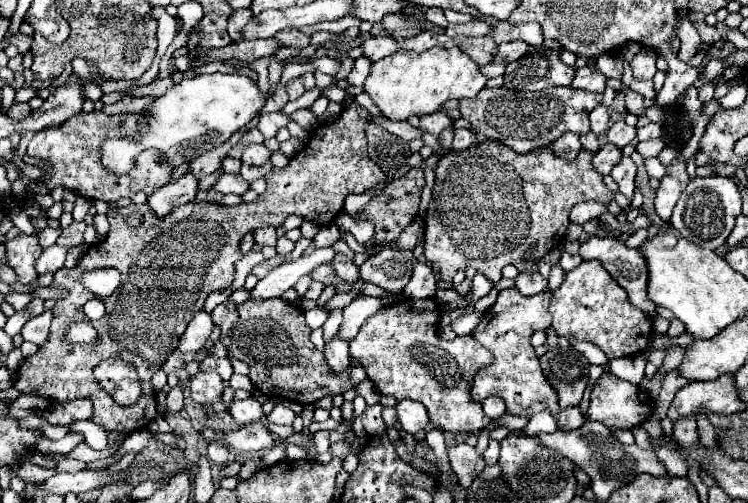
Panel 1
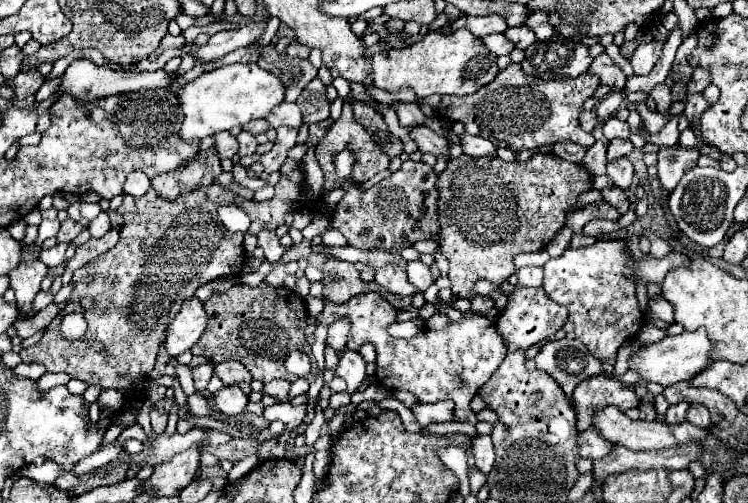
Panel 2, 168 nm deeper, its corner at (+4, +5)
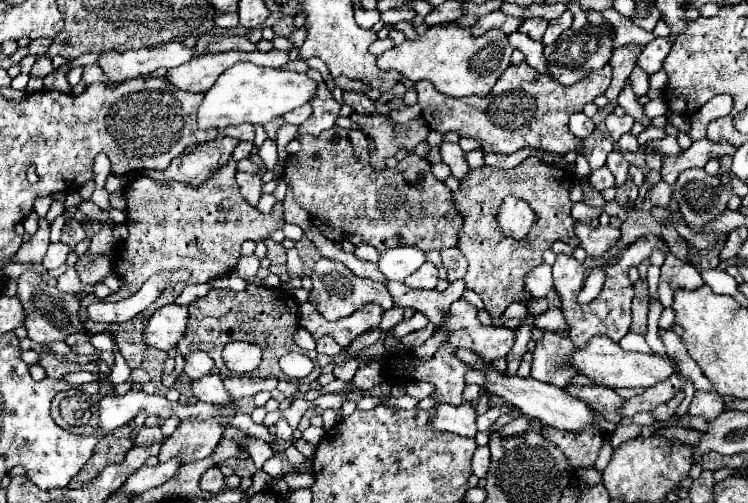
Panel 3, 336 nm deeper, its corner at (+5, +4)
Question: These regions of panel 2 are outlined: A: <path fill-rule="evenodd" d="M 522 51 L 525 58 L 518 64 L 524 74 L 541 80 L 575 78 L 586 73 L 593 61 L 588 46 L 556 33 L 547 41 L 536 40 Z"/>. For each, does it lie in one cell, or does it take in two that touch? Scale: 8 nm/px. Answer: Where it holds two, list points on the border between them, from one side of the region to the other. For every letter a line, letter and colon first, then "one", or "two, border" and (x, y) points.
A: one

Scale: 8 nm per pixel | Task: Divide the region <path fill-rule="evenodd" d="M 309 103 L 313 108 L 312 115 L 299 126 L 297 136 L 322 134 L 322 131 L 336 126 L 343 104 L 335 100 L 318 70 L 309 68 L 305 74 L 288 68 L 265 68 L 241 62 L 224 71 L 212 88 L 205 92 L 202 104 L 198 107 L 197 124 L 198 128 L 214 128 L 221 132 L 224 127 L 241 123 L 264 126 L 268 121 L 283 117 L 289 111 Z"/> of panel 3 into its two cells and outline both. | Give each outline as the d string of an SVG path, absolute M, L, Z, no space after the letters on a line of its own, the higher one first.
M250 62L237 63L224 71L212 88L205 92L197 112L198 128L214 128L222 132L224 127L241 123L264 126L268 121L309 104L315 96L317 81L305 73L288 68L259 67Z
M309 68L307 75L317 81L317 96L312 98L310 102L313 108L312 115L299 126L297 136L302 134L318 135L322 134L322 131L335 127L343 106L341 102L335 100L318 70Z

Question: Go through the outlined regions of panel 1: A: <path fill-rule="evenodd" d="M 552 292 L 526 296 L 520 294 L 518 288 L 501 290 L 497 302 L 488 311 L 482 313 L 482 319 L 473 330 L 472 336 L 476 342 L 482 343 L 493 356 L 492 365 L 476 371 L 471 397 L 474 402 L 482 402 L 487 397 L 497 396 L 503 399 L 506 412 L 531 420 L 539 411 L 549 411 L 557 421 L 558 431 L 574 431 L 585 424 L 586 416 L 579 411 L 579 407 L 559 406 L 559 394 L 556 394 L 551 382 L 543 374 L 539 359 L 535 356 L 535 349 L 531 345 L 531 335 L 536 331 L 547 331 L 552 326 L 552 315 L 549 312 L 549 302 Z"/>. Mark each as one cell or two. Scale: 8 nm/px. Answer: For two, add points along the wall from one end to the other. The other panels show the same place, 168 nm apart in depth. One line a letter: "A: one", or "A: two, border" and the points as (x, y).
A: one

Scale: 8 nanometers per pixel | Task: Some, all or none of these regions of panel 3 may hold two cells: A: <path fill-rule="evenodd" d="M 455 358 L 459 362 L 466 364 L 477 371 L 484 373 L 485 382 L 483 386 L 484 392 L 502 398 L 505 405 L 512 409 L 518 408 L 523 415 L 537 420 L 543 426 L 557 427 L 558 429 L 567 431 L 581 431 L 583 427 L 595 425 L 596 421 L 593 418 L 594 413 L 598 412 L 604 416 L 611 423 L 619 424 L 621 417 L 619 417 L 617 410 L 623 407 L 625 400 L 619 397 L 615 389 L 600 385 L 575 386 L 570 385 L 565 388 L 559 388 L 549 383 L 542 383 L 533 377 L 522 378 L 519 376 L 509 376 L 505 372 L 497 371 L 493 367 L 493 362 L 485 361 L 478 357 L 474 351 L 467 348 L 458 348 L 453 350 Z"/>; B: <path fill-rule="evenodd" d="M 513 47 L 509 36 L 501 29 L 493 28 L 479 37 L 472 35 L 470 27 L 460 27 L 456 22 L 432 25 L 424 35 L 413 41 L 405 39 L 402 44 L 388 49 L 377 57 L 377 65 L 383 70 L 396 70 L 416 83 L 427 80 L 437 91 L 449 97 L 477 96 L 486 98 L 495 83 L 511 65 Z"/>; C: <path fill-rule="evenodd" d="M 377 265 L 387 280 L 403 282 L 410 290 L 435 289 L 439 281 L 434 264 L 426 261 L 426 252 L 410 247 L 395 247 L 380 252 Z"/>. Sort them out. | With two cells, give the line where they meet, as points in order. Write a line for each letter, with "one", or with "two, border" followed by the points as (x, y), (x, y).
A: two, border (565, 388), (569, 394), (581, 399), (593, 411)
B: one
C: two, border (427, 262), (415, 271), (403, 282)

